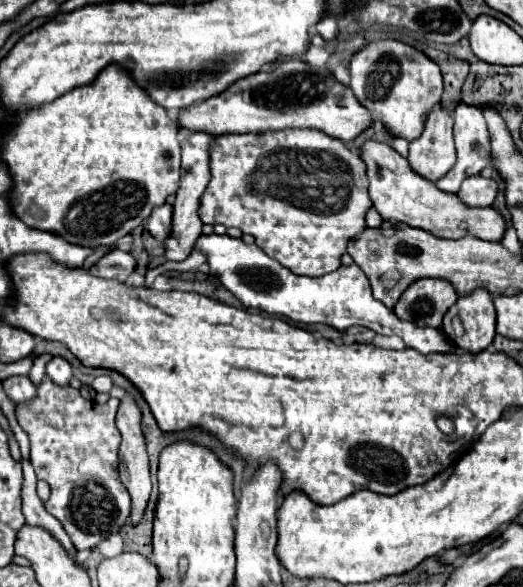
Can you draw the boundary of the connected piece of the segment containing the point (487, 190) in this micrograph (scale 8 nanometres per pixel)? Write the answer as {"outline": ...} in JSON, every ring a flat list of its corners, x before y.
{"outline":[[480,175,468,177,458,191,458,197,470,207,492,207,498,195,498,183,494,179,484,179]]}

